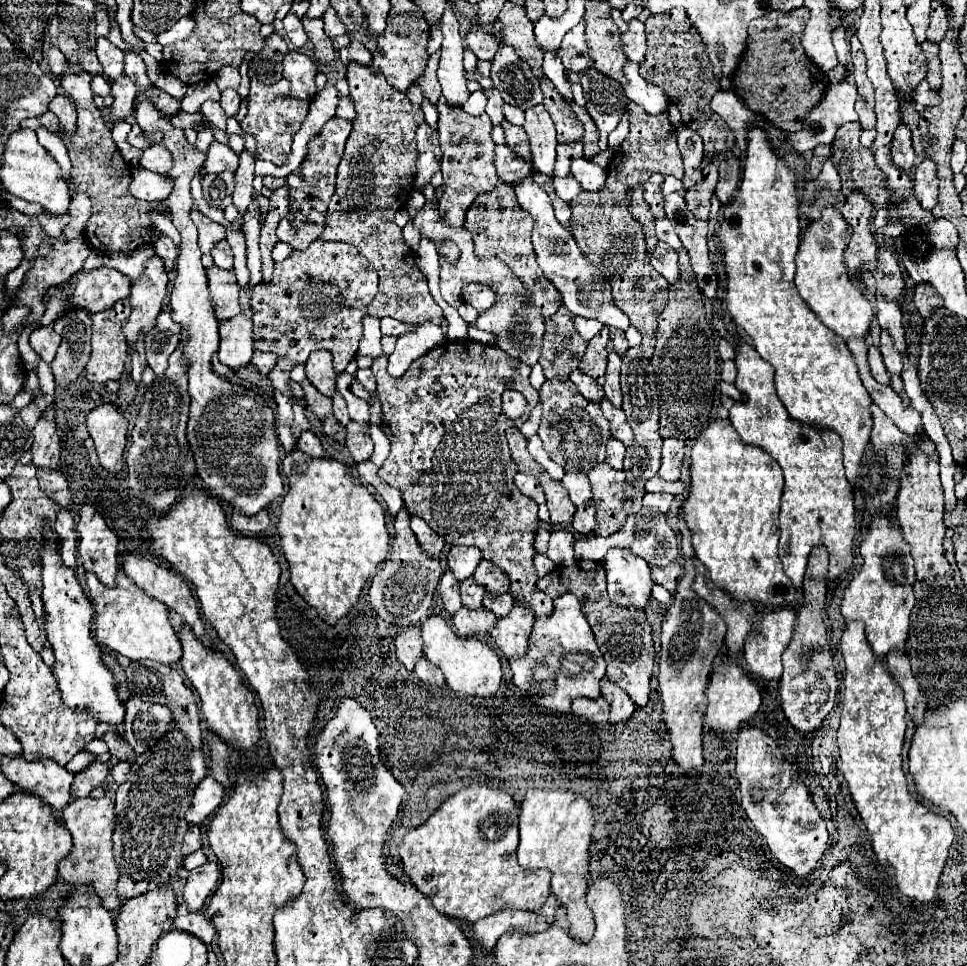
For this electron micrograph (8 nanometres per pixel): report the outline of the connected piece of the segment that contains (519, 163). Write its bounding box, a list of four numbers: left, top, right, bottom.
[496,145,532,185]

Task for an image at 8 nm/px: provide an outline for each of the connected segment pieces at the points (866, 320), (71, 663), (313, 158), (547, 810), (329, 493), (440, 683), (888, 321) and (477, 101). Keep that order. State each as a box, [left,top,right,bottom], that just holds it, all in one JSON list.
[[794,209,874,341],[40,525,126,733],[276,117,352,249],[518,789,594,943],[278,449,390,626],[414,645,448,687],[876,295,908,357],[462,89,486,115]]

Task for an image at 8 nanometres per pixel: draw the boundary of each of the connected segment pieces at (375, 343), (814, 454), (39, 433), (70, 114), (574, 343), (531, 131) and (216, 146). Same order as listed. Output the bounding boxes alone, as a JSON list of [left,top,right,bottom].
[[357,317,383,359],[730,343,856,593],[32,419,60,469],[50,95,76,137],[540,305,586,381],[524,105,556,175],[204,141,238,173]]

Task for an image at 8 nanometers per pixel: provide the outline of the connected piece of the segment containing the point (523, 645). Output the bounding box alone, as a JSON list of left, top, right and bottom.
[490,603,534,661]

